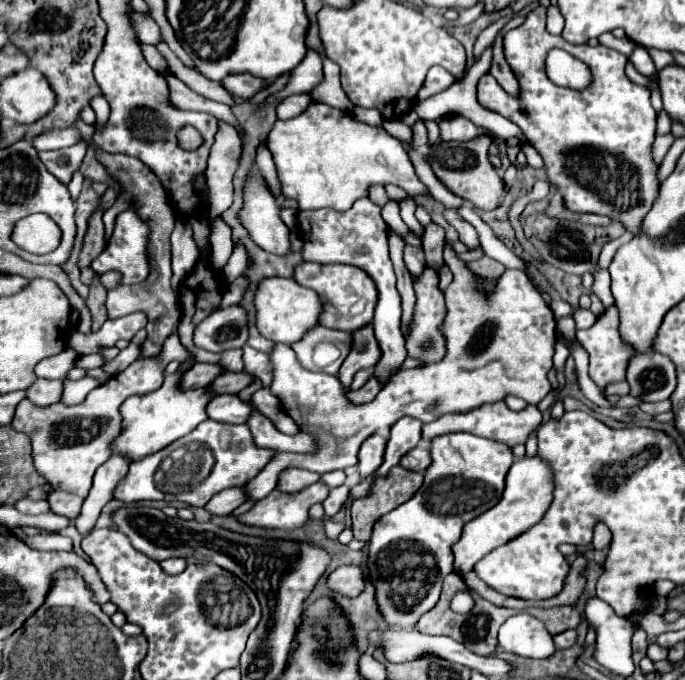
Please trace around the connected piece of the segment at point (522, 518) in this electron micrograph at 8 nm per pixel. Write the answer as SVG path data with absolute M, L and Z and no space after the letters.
M539 457L517 459L507 473L503 499L493 509L481 513L481 517L475 517L473 521L469 521L461 533L461 539L453 545L453 555L455 555L453 571L459 575L469 573L481 557L491 553L501 543L507 543L513 537L527 531L531 525L535 525L543 517L551 499L553 499L553 473L549 471L549 465Z

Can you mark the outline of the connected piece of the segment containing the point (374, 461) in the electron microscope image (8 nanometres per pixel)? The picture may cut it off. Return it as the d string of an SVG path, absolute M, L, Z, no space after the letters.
M371 435L363 441L359 449L359 471L361 477L369 477L383 461L383 451L385 451L385 437L383 435Z

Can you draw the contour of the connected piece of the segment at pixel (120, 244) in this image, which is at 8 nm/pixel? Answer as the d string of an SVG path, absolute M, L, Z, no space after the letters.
M123 211L117 215L115 233L105 251L91 263L95 273L117 269L123 273L123 283L141 283L149 275L147 265L147 235L149 227L133 213Z

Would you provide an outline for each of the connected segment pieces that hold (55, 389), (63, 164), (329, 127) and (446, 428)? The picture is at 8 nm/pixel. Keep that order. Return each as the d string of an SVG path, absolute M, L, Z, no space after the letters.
M37 379L33 381L33 385L29 385L27 399L39 407L45 405L53 405L61 399L61 391L63 391L63 381L49 381L49 379Z
M79 143L67 149L59 149L59 151L41 151L39 157L45 163L45 167L49 169L49 173L53 173L61 183L67 185L73 173L79 171L85 151L87 151L87 143Z
M315 101L293 119L275 121L267 135L267 147L277 167L281 195L295 199L301 211L321 207L347 211L357 199L367 195L373 183L393 183L409 195L427 193L399 139L391 137L383 127L361 123L351 113L325 103Z
M503 401L499 403L485 403L481 407L475 407L469 413L455 413L455 415L445 415L439 417L439 421L427 423L423 425L423 439L429 441L437 435L445 435L445 433L457 433L457 431L465 431L465 433L473 433L485 439L493 439L493 441L503 441L509 447L515 447L517 443L525 443L529 433L535 431L541 425L541 411L537 409L537 405L527 405L523 411L511 411Z

